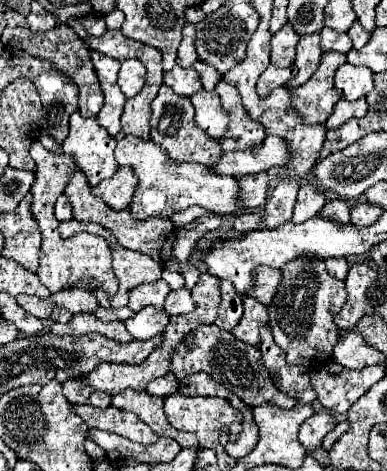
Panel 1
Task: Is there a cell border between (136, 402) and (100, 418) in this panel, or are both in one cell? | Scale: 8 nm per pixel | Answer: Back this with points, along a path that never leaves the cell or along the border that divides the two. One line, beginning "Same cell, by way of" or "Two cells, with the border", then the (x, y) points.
Two cells, with the border (111, 404), (114, 407), (132, 411), (132, 413), (138, 415), (154, 433), (157, 433), (159, 438)

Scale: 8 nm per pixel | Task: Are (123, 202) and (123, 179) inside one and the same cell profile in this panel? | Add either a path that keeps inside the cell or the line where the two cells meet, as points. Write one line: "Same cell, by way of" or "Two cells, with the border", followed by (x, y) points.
Same cell, by way of (126, 191)

